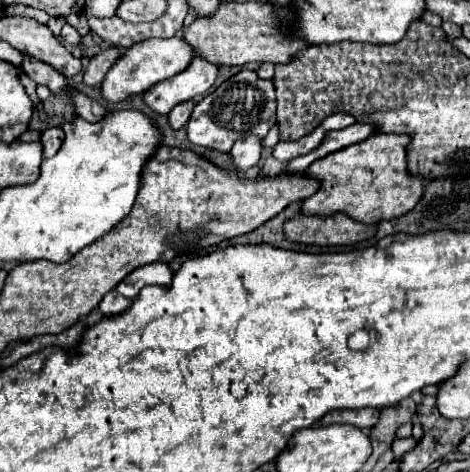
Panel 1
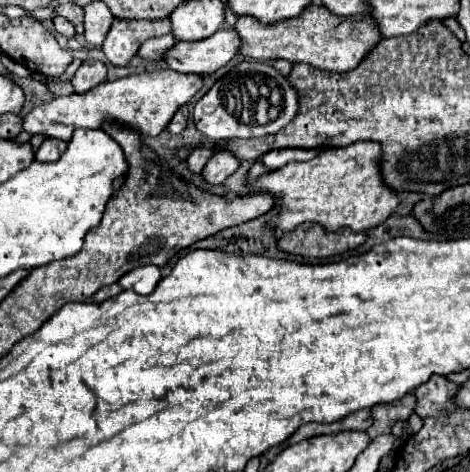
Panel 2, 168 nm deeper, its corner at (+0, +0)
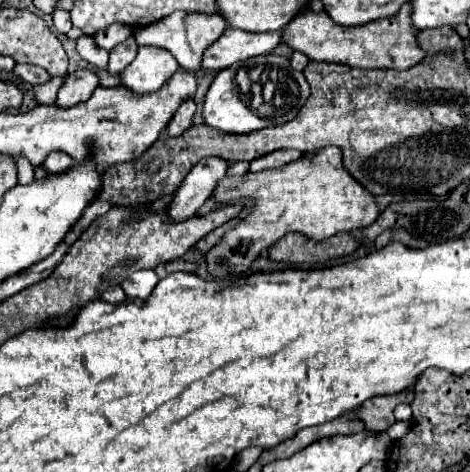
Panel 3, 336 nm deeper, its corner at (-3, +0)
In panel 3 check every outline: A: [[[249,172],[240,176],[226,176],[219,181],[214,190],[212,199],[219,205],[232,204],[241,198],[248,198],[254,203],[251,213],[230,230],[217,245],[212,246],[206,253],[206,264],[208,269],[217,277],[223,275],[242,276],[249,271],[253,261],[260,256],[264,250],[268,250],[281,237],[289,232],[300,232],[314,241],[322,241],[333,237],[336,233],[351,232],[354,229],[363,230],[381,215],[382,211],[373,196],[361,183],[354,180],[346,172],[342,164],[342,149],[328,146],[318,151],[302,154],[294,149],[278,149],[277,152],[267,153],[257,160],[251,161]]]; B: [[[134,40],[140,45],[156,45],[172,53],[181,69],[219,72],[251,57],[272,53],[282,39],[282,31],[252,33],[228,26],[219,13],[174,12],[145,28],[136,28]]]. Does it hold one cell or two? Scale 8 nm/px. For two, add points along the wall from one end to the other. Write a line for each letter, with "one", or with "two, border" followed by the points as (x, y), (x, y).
A: two, border (302, 154), (297, 160), (282, 166), (249, 172)
B: two, border (228, 26), (203, 52), (200, 59), (200, 68)

